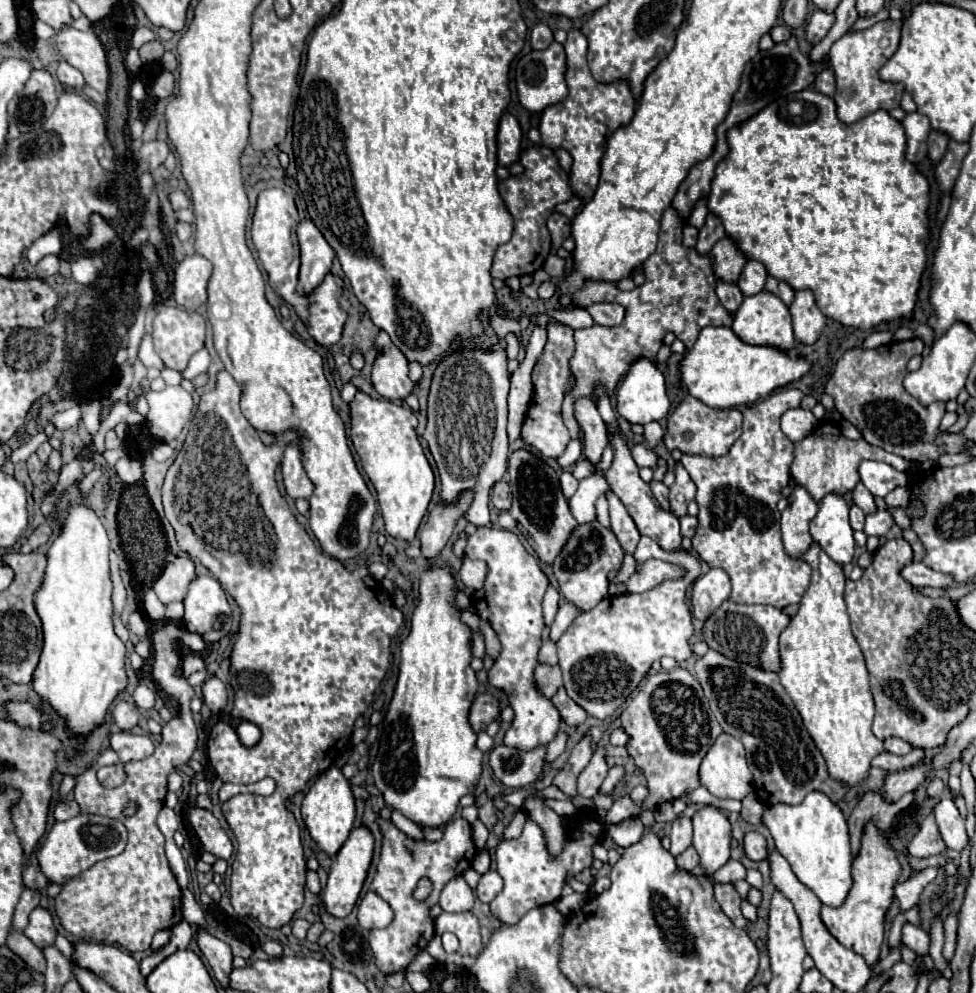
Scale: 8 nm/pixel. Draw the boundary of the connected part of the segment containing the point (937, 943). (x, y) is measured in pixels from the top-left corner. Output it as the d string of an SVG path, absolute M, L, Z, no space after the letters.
M937 918L935 924L933 924L933 928L931 928L931 948L929 948L929 956L933 958L935 968L939 972L943 972L947 968L947 962L943 960L941 950L943 950L943 922Z

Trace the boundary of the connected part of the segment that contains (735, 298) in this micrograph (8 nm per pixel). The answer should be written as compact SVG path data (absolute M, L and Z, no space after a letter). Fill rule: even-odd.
M717 278L715 292L717 292L721 304L725 304L725 308L729 308L729 312L735 312L743 300L743 294L735 282L725 282L725 280Z

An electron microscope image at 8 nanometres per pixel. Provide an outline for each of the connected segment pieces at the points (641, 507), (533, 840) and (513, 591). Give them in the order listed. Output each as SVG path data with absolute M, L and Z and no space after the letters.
M607 428L607 438L609 438L609 444L613 446L613 462L611 466L607 468L605 472L605 478L609 482L609 488L619 496L619 500L625 504L629 516L635 520L637 528L641 534L645 536L651 536L653 540L657 540L661 544L661 548L665 550L673 550L673 548L679 548L681 546L681 532L679 532L679 518L669 512L669 510L663 510L659 504L657 504L657 498L653 496L651 488L647 482L641 480L639 476L639 468L631 456L631 450L627 446L627 436L615 428L613 432Z
M579 808L569 818L569 822L571 822L573 830L581 832L581 838L573 838L571 834L567 834L563 850L557 856L553 856L547 850L545 832L531 818L527 818L525 828L523 828L519 838L515 838L515 840L501 838L499 840L499 844L495 846L495 860L497 860L497 872L505 880L505 886L489 906L491 906L491 912L501 922L515 924L527 910L541 906L541 904L555 902L561 896L565 882L569 878L573 878L575 874L579 874L581 870L591 866L593 846L597 846L605 838L605 824L597 818L597 812L593 812L591 808Z
M491 524L477 528L477 532L467 538L465 556L487 564L483 588L473 592L471 604L475 604L479 618L489 620L501 642L501 652L493 668L489 670L489 684L507 694L509 704L515 712L515 718L505 736L505 744L515 748L535 748L549 744L559 730L561 714L551 698L547 698L537 688L533 676L535 666L539 664L537 654L541 648L541 632L545 628L541 600L545 590L549 588L549 578L541 570L539 560L531 556L519 542L517 534L513 534L511 530L493 528Z

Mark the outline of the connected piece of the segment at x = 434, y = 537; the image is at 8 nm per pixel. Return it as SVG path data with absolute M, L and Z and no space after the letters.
M463 492L461 500L455 506L443 506L437 504L437 508L429 514L427 522L419 530L421 540L421 558L425 560L437 560L443 546L453 534L455 522L465 514L469 500L473 500L473 492Z

